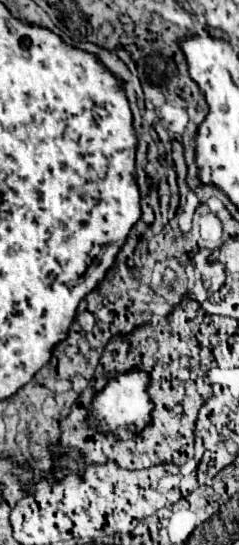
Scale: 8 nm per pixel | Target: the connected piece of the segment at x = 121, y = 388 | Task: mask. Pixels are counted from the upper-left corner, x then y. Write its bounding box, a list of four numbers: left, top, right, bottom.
[90,369,154,433]

